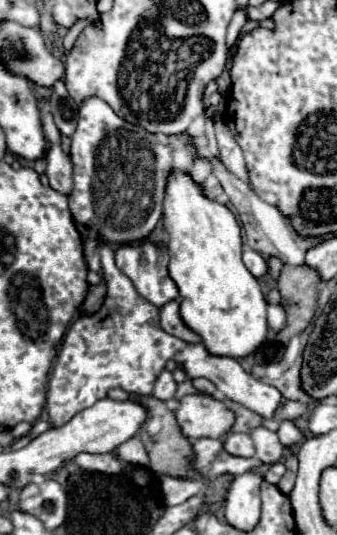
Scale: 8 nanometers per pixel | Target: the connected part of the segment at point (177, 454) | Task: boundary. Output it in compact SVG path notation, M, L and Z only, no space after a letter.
M151 398L149 416L161 416L163 428L159 434L151 436L151 440L145 444L151 470L159 474L171 474L171 476L189 476L189 460L193 456L189 440L181 434L179 424L175 420L175 414L165 408L165 402Z

